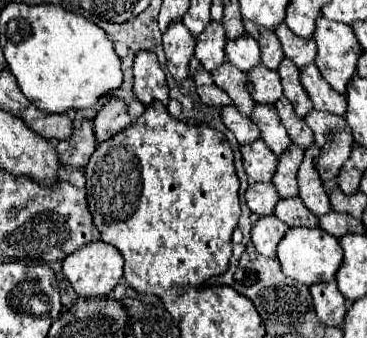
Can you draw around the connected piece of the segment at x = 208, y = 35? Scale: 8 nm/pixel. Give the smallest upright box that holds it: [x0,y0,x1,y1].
[195,23,227,71]

